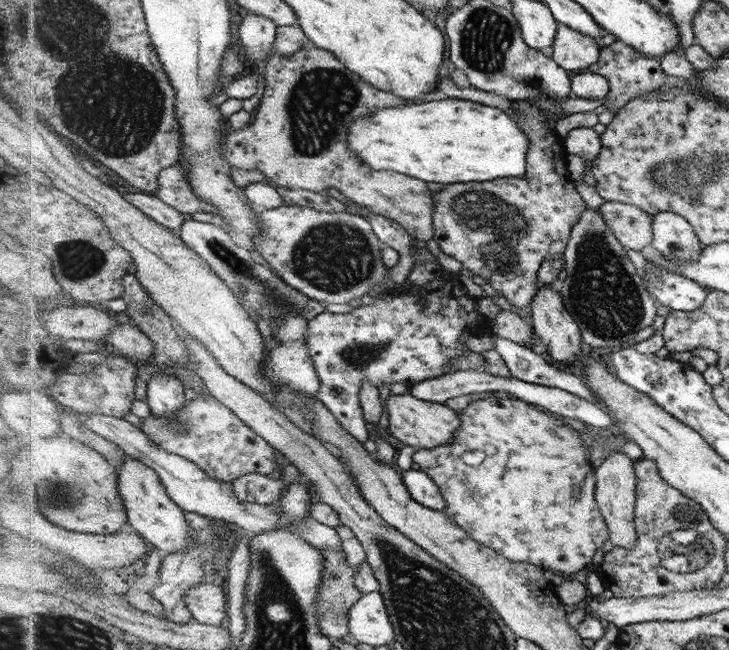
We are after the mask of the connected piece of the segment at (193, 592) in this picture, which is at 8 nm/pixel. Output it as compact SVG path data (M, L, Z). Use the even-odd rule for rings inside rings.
M209 582L191 588L186 602L193 611L195 620L212 626L224 626L230 617L230 602L221 584Z

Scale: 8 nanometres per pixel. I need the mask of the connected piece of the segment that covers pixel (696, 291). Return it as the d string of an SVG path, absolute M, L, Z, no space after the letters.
M646 266L644 285L656 300L671 310L692 312L700 309L709 289L693 279L667 271L664 267Z

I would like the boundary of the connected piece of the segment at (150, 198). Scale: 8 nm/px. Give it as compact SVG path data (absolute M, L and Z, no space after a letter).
M147 193L125 194L125 198L132 202L134 206L140 208L154 220L170 227L177 235L182 232L184 223L189 220L189 216L178 210L174 206L168 205L158 196Z

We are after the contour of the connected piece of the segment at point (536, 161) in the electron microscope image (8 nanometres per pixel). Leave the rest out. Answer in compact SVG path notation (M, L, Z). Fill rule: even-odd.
M512 101L513 108L523 113L510 113L518 126L529 139L529 152L526 157L528 168L524 177L496 178L486 182L467 182L445 185L444 190L433 193L434 242L448 256L459 260L464 268L489 282L492 288L516 308L529 310L540 281L540 268L543 262L559 259L572 236L573 226L580 220L587 209L584 200L576 192L567 169L569 151L565 149L564 140L557 136L555 130L548 128L551 124L546 113L528 101Z

